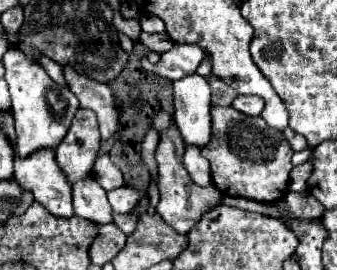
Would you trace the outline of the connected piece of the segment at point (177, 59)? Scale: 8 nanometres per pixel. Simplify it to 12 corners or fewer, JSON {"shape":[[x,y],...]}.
{"shape":[[176,43],[151,64],[141,59],[145,71],[170,81],[196,73],[204,51],[196,45]]}

